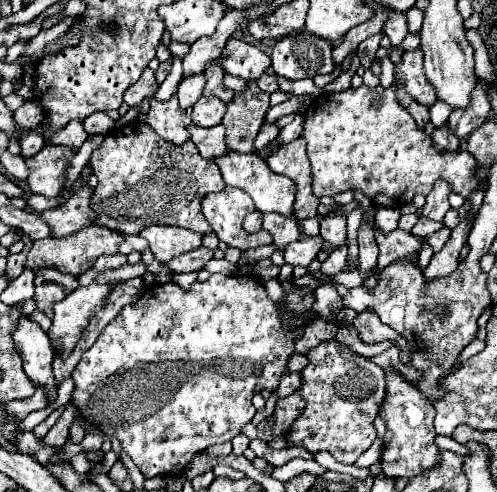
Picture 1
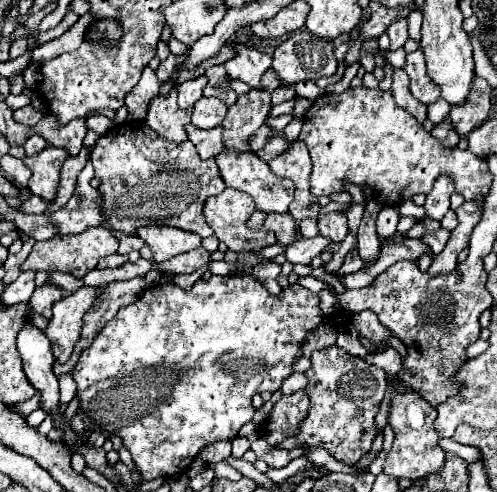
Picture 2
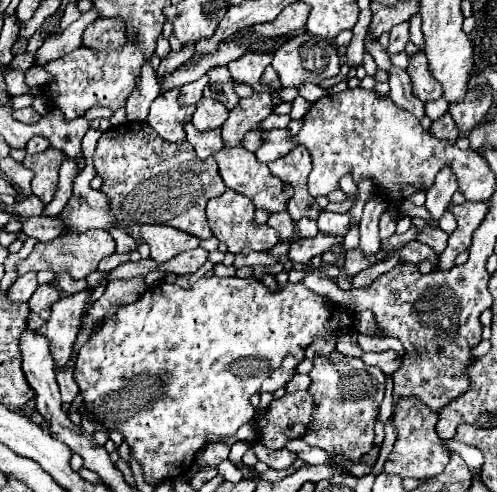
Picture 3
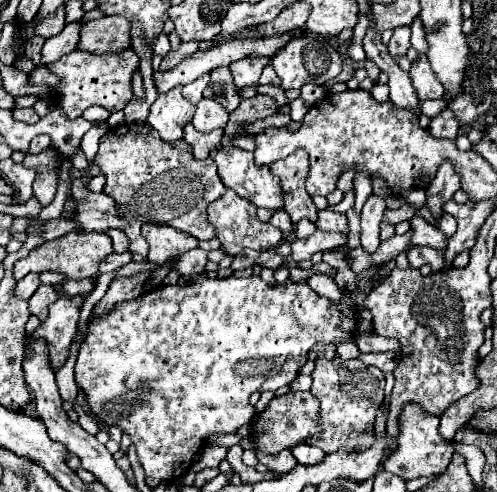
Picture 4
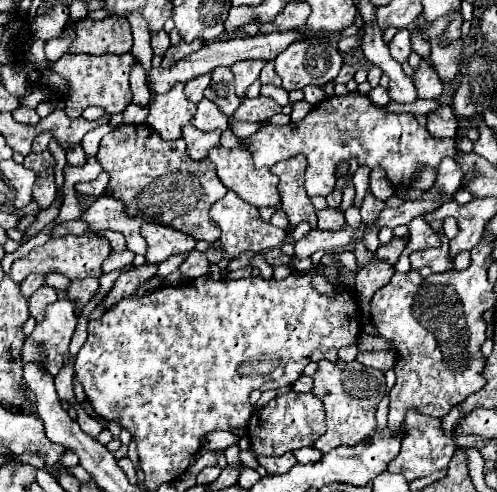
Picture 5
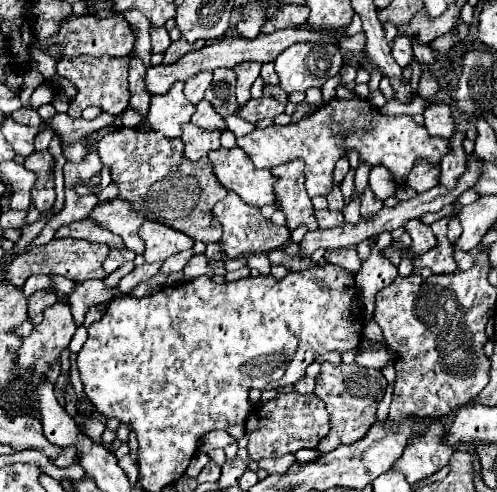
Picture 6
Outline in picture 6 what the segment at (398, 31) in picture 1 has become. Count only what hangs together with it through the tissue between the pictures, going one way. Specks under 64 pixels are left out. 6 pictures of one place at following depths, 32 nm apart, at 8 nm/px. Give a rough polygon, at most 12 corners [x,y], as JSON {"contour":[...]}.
{"contour":[[398,36],[392,56],[400,68],[410,66],[414,54],[412,44]]}

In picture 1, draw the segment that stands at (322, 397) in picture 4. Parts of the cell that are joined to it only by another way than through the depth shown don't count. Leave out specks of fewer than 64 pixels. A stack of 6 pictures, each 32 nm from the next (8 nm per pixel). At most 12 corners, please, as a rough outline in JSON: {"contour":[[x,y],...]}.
{"contour":[[310,350],[286,440],[354,464],[376,438],[384,370]]}

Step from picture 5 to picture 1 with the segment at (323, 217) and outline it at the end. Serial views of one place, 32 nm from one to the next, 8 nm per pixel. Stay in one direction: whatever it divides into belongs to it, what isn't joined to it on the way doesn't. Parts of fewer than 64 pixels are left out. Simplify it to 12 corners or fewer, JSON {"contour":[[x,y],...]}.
{"contour":[[346,218],[320,220],[320,236],[334,246],[346,240]]}

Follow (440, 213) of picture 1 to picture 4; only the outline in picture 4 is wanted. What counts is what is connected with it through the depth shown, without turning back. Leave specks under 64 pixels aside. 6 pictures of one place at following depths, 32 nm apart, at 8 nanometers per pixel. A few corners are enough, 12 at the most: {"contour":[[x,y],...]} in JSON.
{"contour":[[450,160],[438,168],[426,190],[430,212],[438,216],[444,202],[460,190],[460,174]]}

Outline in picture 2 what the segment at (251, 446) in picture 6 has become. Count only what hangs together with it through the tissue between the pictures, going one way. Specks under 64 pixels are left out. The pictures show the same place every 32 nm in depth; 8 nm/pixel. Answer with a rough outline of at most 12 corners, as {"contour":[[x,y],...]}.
{"contour":[[306,390],[282,396],[262,422],[264,440],[278,446],[306,420]]}

